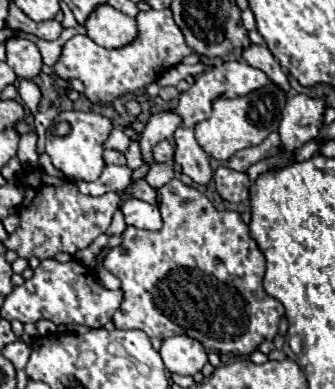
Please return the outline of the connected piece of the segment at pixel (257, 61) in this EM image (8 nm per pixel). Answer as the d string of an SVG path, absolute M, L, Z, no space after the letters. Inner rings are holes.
M251 44L249 48L243 50L243 60L245 60L247 64L251 64L253 68L263 70L275 86L283 88L283 92L289 92L289 90L291 90L291 84L289 84L289 76L287 76L287 72L281 70L281 64L275 60L275 56L269 52L267 46Z

